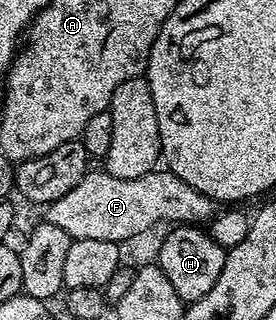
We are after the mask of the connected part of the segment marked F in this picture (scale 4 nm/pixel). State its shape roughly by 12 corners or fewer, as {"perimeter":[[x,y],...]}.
{"perimeter":[[90,171],[44,206],[74,241],[125,243],[219,205],[168,171]]}

